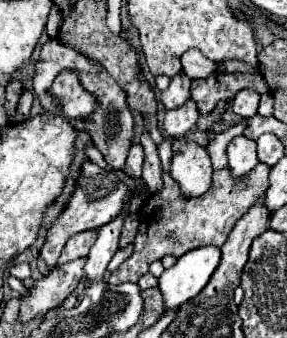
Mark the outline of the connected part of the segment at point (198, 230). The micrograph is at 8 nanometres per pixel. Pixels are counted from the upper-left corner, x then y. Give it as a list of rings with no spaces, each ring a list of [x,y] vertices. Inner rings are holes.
[[[257,164],[253,172],[245,178],[233,178],[227,168],[213,172],[211,188],[199,198],[181,198],[177,182],[163,170],[163,188],[157,194],[149,194],[145,206],[141,208],[139,216],[139,230],[133,240],[133,254],[115,270],[111,272],[107,284],[123,284],[123,282],[137,282],[147,270],[153,260],[161,260],[163,256],[171,254],[175,258],[183,256],[191,248],[199,246],[217,246],[221,248],[227,240],[235,222],[247,212],[247,208],[269,188],[269,166]]]

